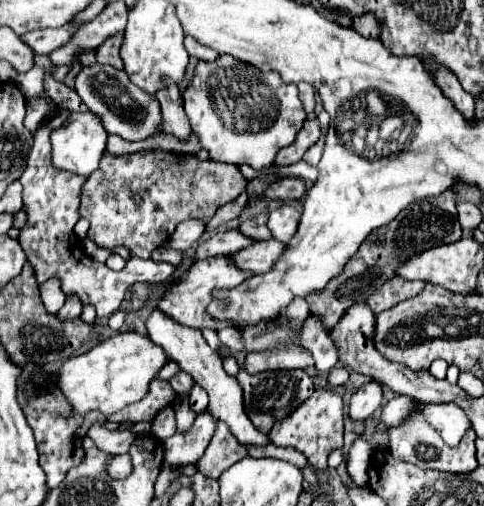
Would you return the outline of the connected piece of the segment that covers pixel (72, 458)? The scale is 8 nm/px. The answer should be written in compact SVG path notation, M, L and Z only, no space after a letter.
M43 390L37 398L29 401L27 398L21 398L21 392L19 392L19 404L25 410L27 422L35 432L35 440L37 440L37 446L39 446L41 468L47 474L47 488L53 490L61 484L67 470L77 466L81 462L81 458L85 456L83 446L81 446L81 436L87 434L91 424L95 424L95 422L103 424L103 420L107 420L107 418L103 414L97 414L97 412L77 418L77 416L71 414L71 406L69 406L63 394L61 392L49 392L49 390Z

